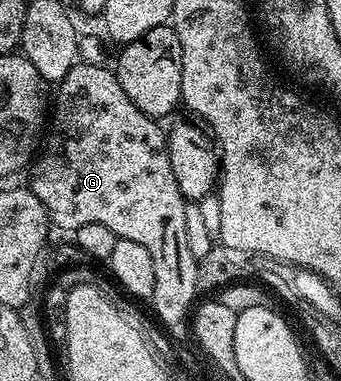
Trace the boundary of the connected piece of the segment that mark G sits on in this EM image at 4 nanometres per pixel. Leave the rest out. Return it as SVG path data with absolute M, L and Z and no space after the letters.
M79 61L67 73L67 77L61 80L56 88L56 91L58 90L57 104L55 102L52 104L51 122L47 127L48 133L50 131L53 136L47 141L46 139L44 140L43 149L45 145L45 152L42 153L41 151L36 156L35 162L31 167L33 172L29 175L27 186L29 190L35 193L35 197L39 197L39 201L43 201L43 209L49 214L49 222L54 228L62 227L63 230L69 231L69 233L75 233L79 229L79 225L107 225L107 229L111 229L111 233L115 233L118 239L136 241L137 244L143 245L143 249L147 249L147 253L151 253L151 262L155 264L155 289L153 290L151 306L157 310L158 317L171 330L177 331L184 323L186 326L187 316L190 314L191 308L199 295L197 290L198 259L191 253L191 245L187 245L187 213L185 212L187 200L185 194L179 189L179 181L175 181L175 173L171 173L166 128L164 126L161 128L162 124L158 120L152 119L147 113L135 109L135 101L131 101L131 97L127 97L127 93L123 93L123 85L119 85L116 70L109 68L108 71L107 68L108 66L105 65L89 65Z

